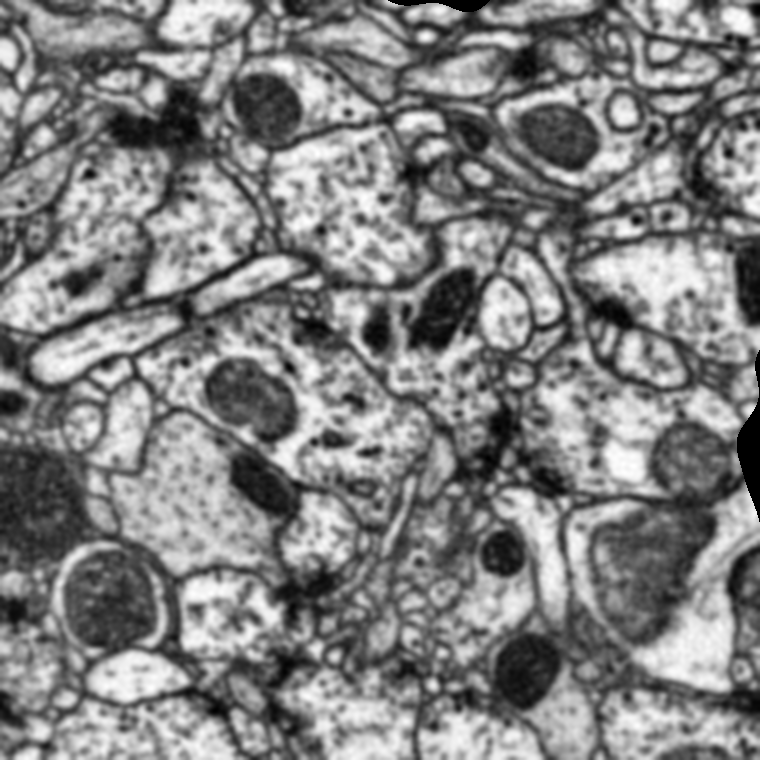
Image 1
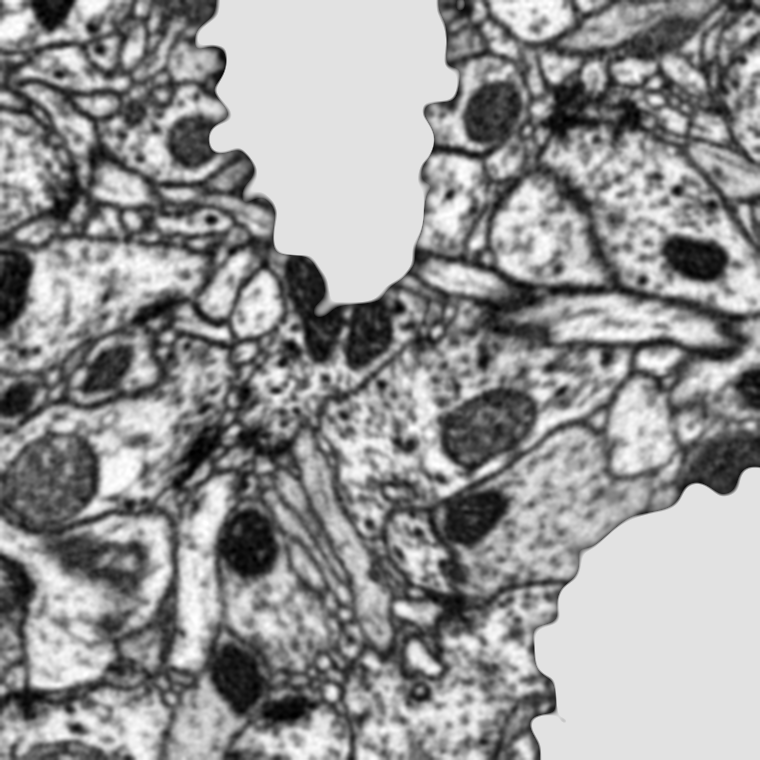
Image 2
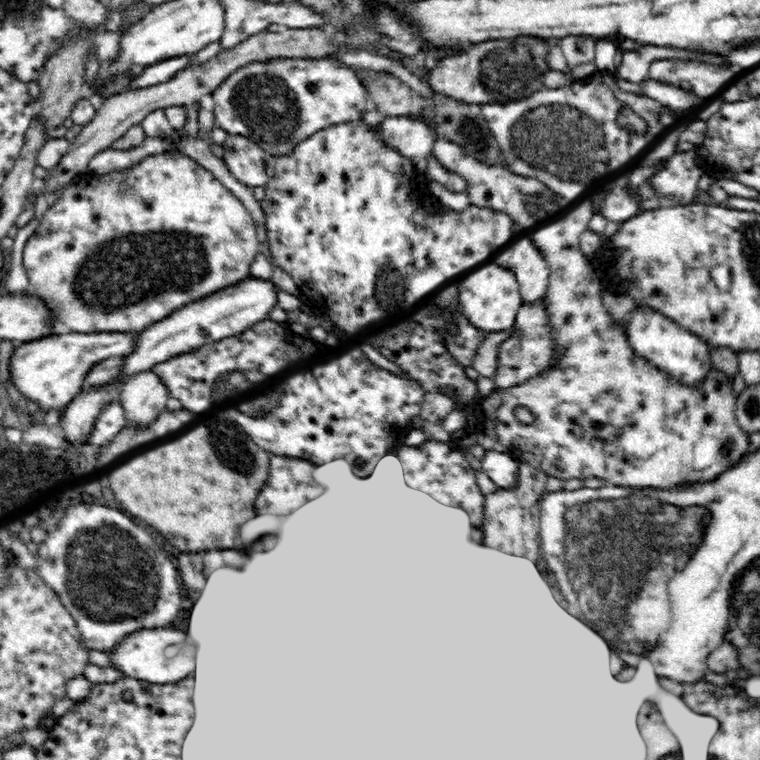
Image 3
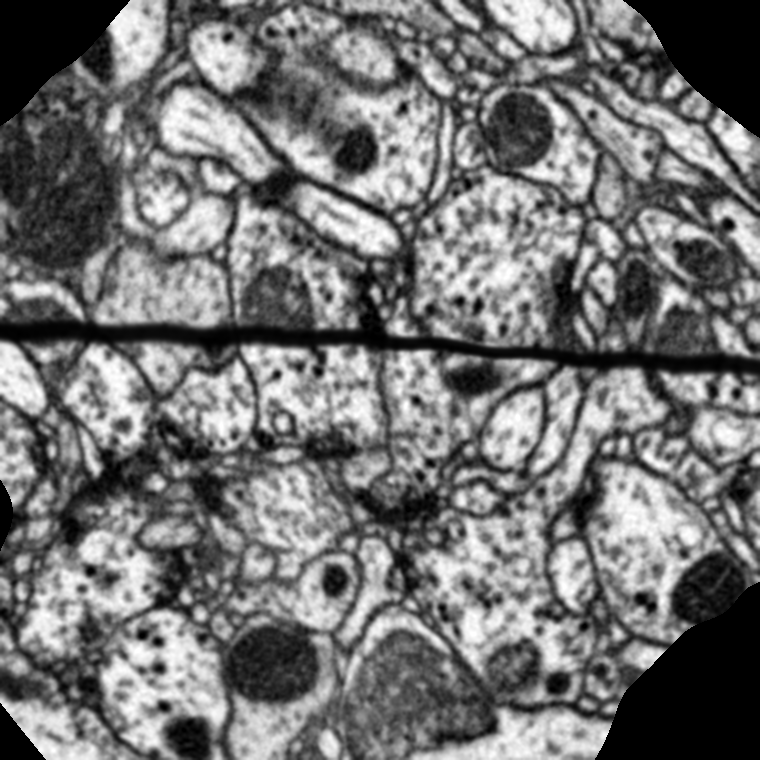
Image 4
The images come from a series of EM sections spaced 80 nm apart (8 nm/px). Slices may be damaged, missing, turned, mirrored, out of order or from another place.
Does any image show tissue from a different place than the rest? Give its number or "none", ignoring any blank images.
none

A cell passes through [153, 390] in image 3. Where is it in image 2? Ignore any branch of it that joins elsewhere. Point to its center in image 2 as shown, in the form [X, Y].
[639, 425]

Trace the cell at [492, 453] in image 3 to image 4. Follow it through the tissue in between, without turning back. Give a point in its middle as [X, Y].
[376, 557]

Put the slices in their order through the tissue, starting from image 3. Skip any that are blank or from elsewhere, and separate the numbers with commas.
3, 4, 1, 2

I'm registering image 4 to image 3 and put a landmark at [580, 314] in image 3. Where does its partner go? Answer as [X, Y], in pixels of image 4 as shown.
[549, 505]

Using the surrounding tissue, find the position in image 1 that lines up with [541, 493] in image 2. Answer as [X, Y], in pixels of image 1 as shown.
[206, 473]

